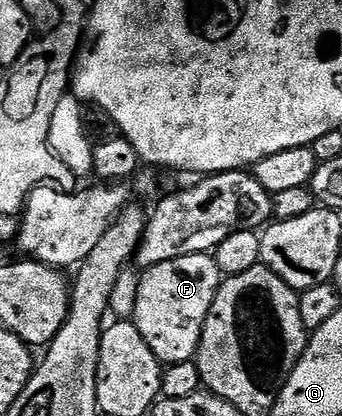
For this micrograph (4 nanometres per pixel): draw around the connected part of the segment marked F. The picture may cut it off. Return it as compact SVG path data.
M203 252L179 256L170 262L162 262L153 268L143 269L142 275L144 277L136 288L136 305L132 308L131 319L142 334L142 338L146 338L146 346L154 350L154 354L164 366L193 359L200 345L206 314L210 314L210 306L214 302L216 292L220 289L222 273L215 259Z

